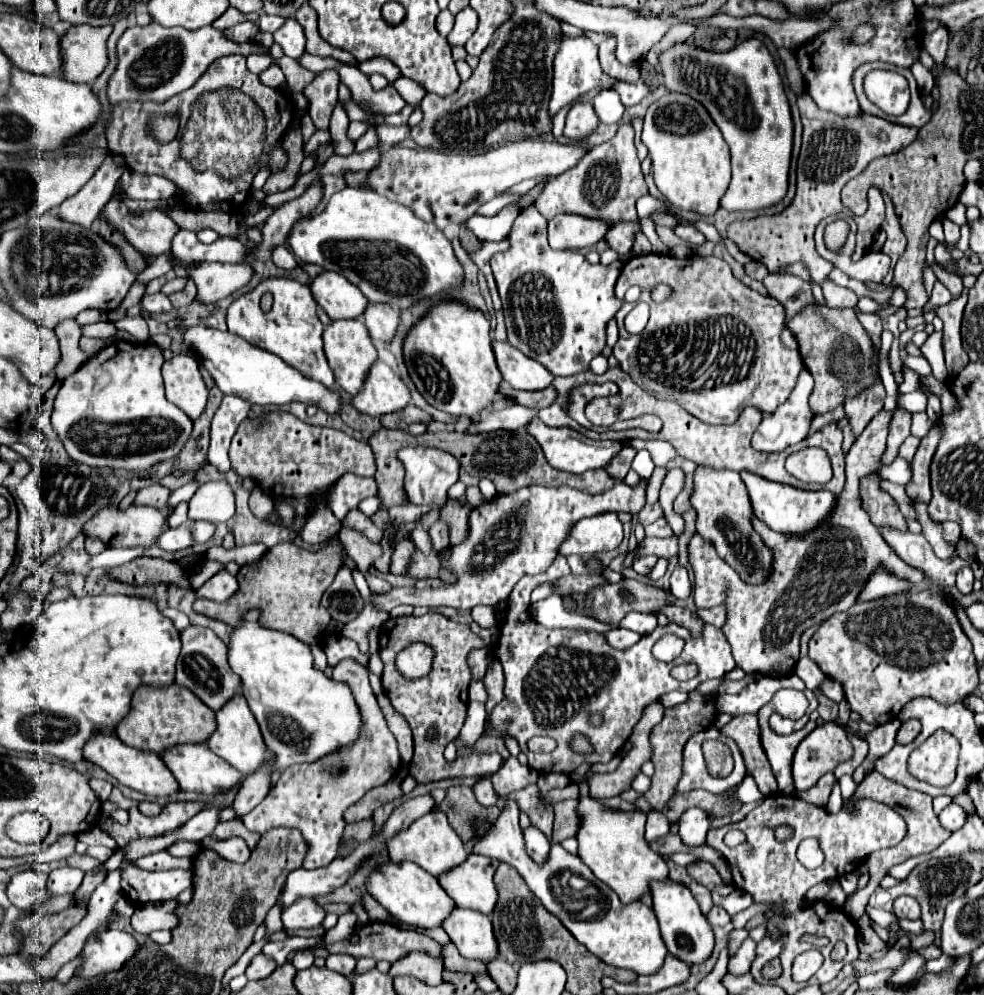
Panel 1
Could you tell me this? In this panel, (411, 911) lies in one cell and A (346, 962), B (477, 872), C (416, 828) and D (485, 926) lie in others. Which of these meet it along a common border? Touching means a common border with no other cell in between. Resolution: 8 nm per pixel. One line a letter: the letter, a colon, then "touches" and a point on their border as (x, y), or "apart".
A: apart
B: touches (445, 891)
C: touches (415, 864)
D: touches (448, 916)

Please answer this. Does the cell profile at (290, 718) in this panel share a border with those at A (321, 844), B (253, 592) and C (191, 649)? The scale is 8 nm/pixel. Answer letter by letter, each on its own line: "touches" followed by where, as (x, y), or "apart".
A: touches (347, 745)
B: touches (270, 627)
C: touches (232, 669)

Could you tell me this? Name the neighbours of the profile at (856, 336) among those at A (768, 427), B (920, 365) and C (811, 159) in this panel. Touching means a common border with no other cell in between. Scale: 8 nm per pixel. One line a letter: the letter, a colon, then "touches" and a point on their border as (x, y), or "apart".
A: touches (809, 371)
B: apart
C: touches (839, 307)

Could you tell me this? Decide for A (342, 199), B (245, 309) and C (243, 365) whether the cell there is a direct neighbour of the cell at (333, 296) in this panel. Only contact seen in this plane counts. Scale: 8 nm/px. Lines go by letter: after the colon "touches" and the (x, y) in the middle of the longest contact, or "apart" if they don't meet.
A: touches (351, 282)
B: touches (313, 297)
C: apart

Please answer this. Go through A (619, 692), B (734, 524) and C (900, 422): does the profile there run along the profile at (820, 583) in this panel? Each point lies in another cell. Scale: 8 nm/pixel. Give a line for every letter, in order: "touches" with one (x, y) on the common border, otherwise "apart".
A: touches (729, 645)
B: touches (732, 566)
C: touches (887, 439)

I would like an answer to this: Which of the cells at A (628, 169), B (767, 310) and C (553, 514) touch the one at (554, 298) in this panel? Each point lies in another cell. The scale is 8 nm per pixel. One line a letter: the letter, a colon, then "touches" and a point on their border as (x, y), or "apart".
A: touches (540, 212)
B: touches (614, 292)
C: apart

